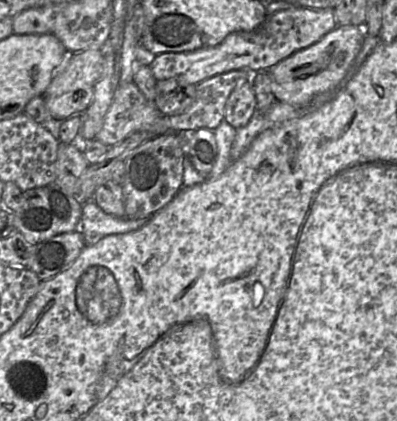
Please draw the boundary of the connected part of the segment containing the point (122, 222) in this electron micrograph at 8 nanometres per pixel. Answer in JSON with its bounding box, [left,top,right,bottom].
[75,200,144,246]

